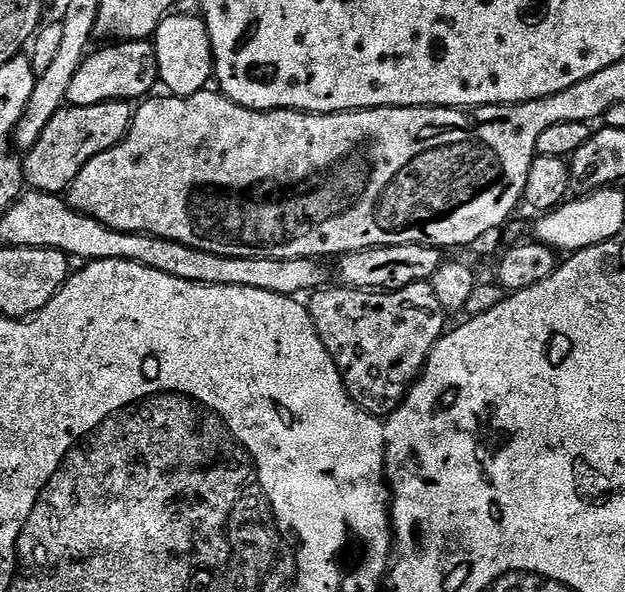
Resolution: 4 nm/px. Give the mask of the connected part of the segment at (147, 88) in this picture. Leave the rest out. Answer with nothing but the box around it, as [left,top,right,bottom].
[66,40,159,106]

